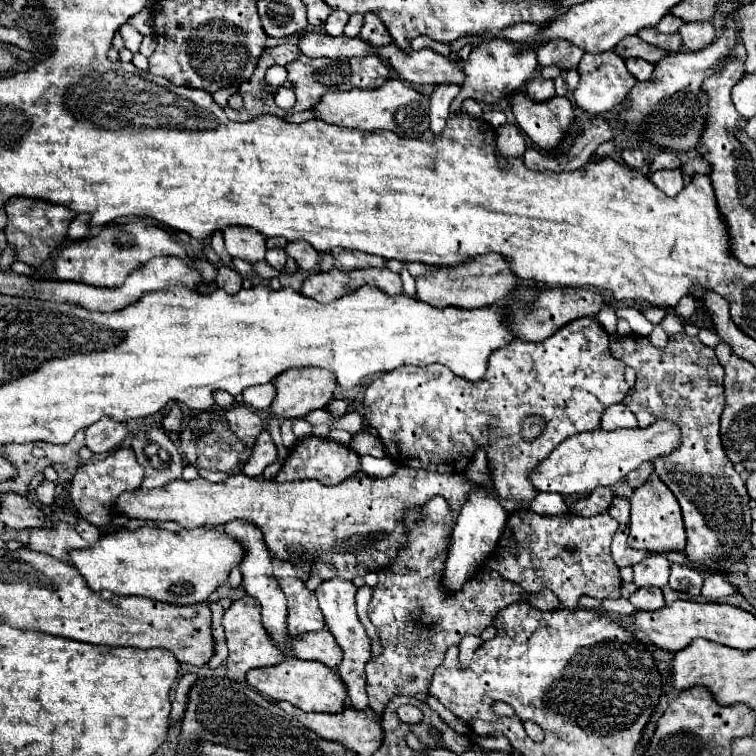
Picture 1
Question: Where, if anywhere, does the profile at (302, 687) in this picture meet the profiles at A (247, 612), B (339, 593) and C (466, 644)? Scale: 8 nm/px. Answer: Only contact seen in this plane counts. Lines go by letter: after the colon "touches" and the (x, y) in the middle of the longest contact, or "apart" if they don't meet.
A: touches (261, 667)
B: touches (345, 685)
C: apart

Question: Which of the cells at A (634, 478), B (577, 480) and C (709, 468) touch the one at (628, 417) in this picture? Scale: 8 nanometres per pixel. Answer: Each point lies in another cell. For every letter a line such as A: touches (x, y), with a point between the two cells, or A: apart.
A: apart
B: touches (618, 428)
C: touches (631, 412)

